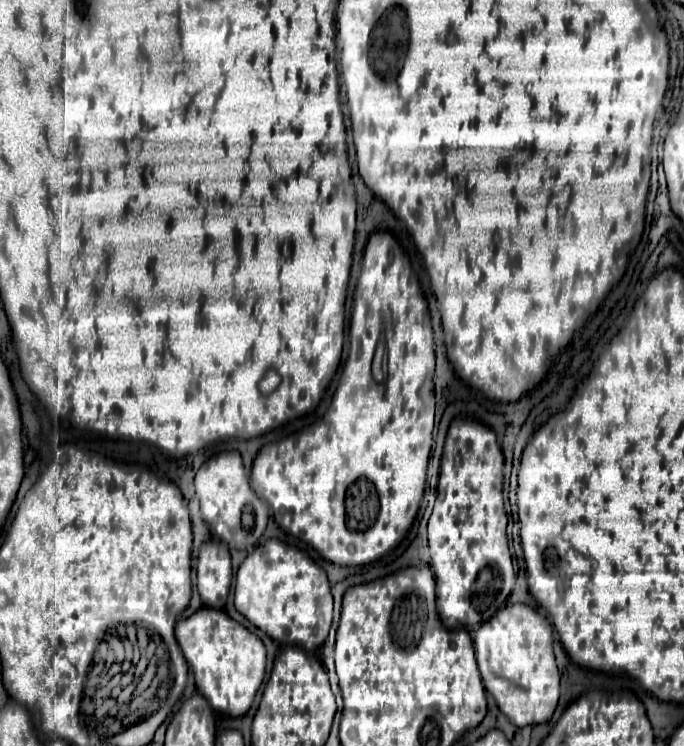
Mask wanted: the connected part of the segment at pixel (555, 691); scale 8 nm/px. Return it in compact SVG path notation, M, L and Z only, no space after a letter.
M526 604L504 606L478 626L474 650L484 686L510 722L522 728L552 718L560 696L560 672L554 656L552 624L546 616L540 616Z

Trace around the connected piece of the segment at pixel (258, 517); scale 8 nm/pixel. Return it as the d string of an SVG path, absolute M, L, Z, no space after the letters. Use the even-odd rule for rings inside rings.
M222 452L200 466L196 472L196 496L200 500L200 512L216 538L226 542L230 548L252 548L258 544L266 530L270 508L250 488L242 458L238 452ZM250 512L250 516L248 516Z

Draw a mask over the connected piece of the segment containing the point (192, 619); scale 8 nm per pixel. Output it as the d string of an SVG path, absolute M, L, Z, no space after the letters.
M208 606L176 622L176 640L194 672L198 692L208 698L210 706L228 716L244 716L264 680L266 648L262 640L224 610Z

